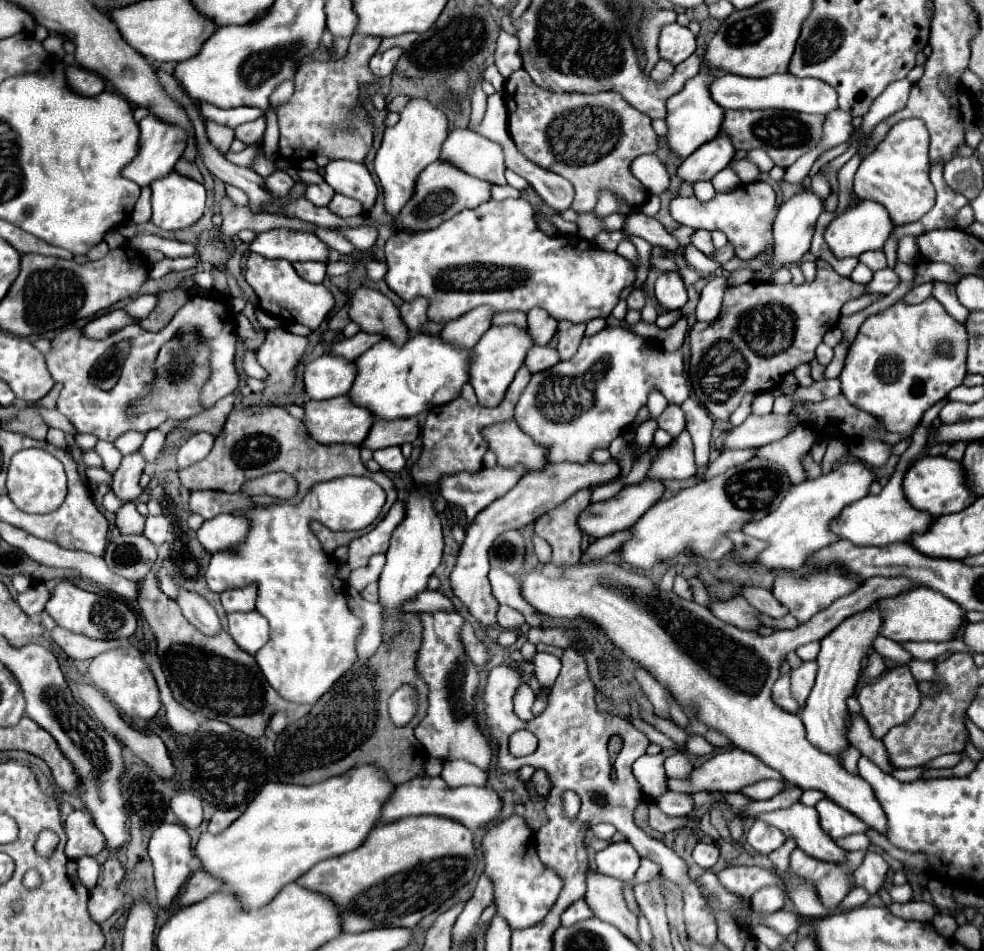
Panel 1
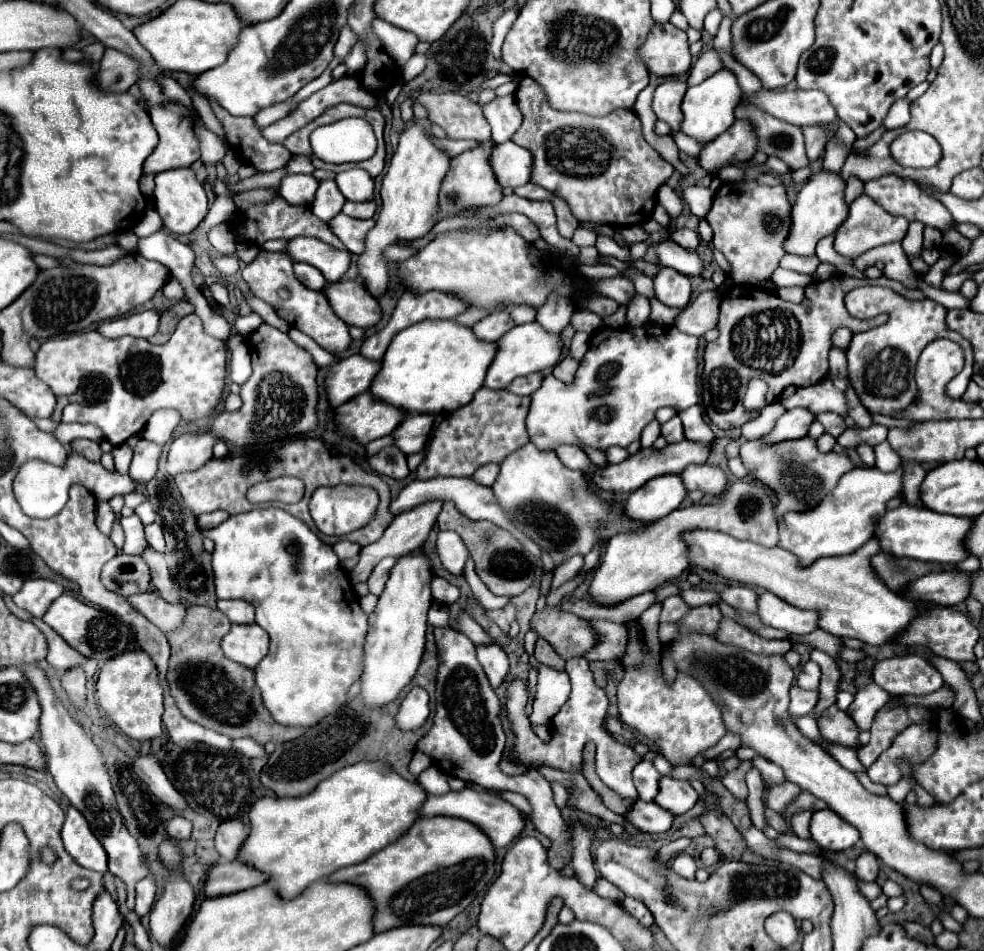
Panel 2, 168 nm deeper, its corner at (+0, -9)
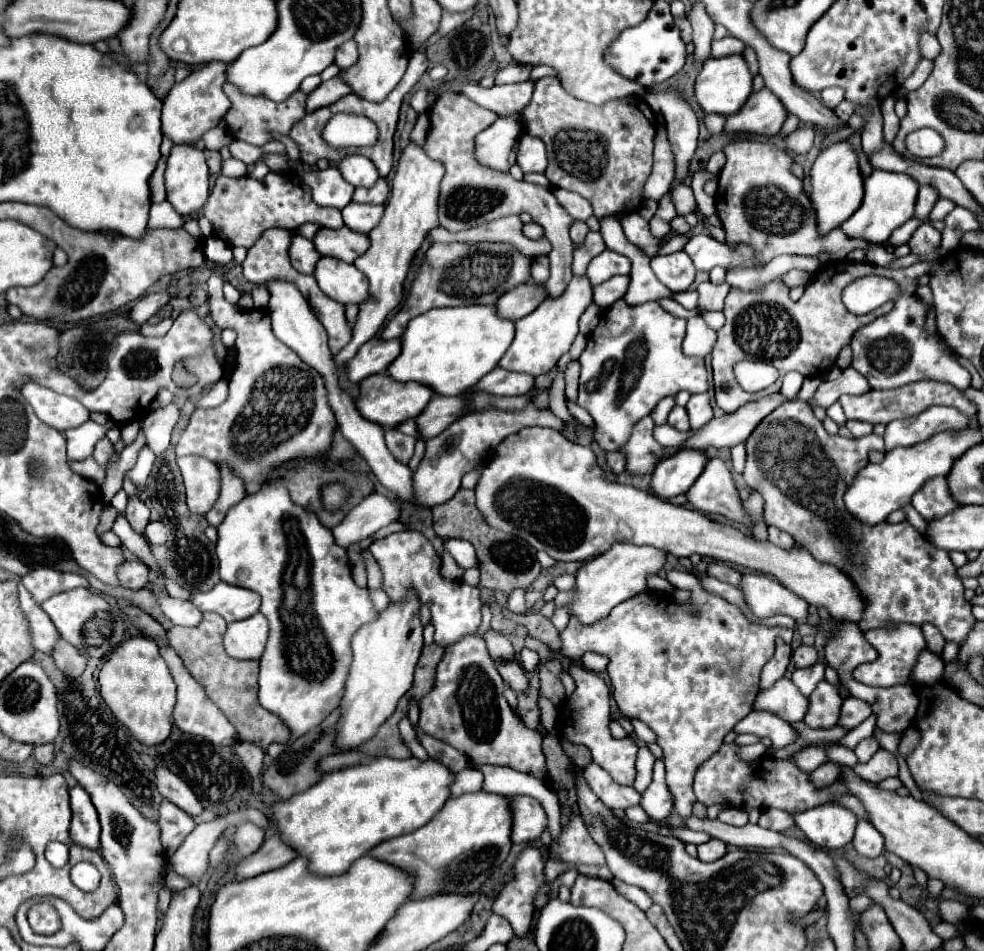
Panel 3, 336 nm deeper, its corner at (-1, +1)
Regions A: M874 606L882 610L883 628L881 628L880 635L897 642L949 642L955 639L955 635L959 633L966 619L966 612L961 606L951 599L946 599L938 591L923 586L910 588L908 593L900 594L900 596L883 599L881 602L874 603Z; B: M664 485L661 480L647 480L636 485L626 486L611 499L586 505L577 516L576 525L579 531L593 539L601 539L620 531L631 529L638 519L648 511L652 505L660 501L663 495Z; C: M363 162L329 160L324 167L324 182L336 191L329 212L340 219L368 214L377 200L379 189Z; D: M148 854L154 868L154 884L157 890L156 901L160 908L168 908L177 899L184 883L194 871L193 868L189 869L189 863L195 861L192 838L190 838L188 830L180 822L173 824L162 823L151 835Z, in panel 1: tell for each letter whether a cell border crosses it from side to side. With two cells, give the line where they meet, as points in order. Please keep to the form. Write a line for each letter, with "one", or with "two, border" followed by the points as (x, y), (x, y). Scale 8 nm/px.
A: one
B: one
C: two, border (336, 193), (354, 198), (360, 204), (363, 212)
D: one

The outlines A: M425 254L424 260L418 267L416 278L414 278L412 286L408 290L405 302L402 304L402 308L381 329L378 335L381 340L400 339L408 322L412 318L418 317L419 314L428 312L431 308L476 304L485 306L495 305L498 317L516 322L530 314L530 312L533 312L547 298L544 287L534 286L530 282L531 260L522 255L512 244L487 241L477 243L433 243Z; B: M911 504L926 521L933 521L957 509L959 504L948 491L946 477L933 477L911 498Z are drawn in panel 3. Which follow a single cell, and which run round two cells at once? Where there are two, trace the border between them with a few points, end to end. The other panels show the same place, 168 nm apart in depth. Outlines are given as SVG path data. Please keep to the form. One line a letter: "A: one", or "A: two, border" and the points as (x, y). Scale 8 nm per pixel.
A: two, border (529, 281), (520, 283), (506, 291), (495, 302), (495, 305)
B: one

